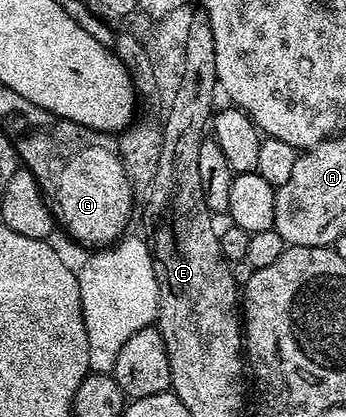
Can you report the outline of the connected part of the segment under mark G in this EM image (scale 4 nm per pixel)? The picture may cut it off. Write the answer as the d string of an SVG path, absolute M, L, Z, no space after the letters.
M58 120L41 130L30 130L16 140L16 151L21 167L24 167L36 178L43 196L46 198L46 204L50 207L50 215L54 217L54 223L59 229L63 228L74 240L79 240L82 244L102 244L101 246L110 246L123 235L122 232L130 224L130 215L134 212L134 195L136 189L132 185L129 175L126 173L125 166L122 165L122 159L118 156L117 141L109 134L104 132L92 131L91 128L81 128L79 124L72 123L71 120Z

